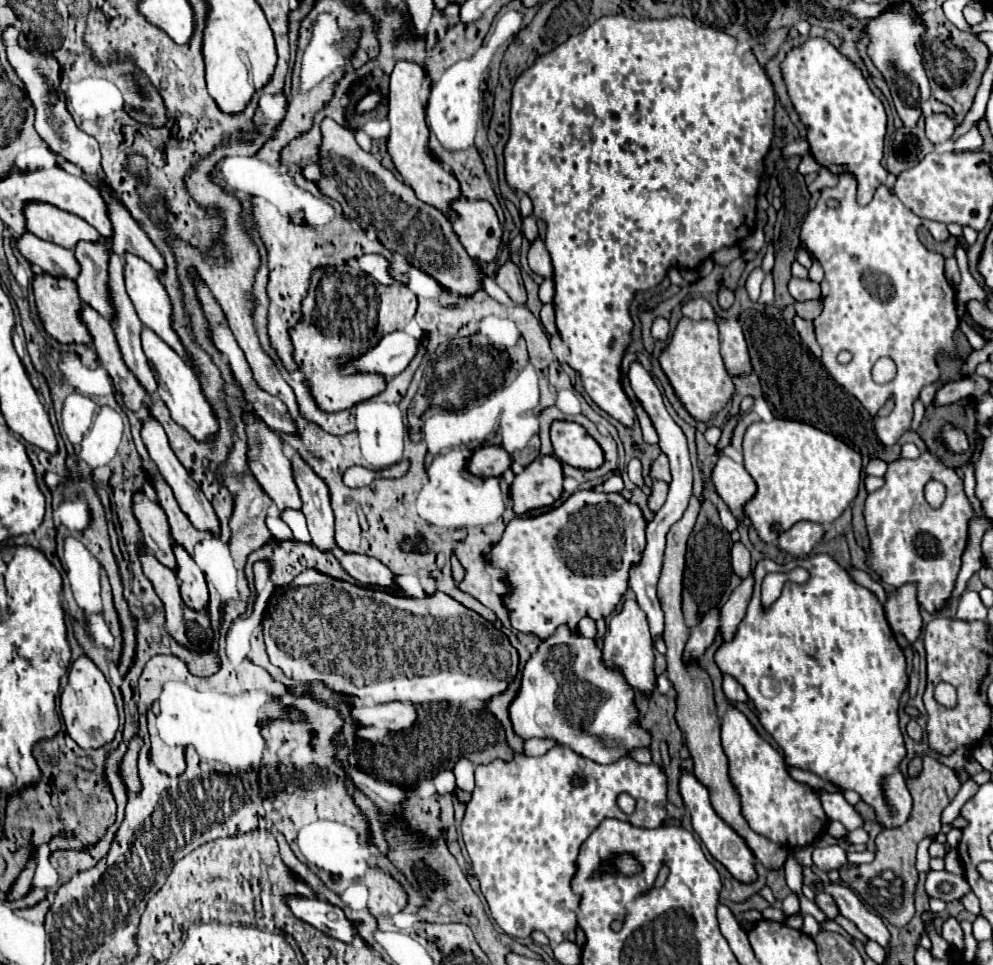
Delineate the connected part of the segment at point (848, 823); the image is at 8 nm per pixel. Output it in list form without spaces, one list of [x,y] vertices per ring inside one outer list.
[[[820,791],[820,795],[822,795],[824,811],[830,819],[840,821],[848,831],[858,829],[858,827],[864,825],[862,815],[844,799],[842,793],[824,793],[824,791]]]

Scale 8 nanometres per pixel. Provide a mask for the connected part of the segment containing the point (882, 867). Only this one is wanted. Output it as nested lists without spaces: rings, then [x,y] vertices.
[[[924,757],[922,773],[916,779],[908,779],[908,787],[914,799],[914,807],[910,811],[908,821],[900,827],[884,829],[876,837],[876,859],[872,863],[848,865],[844,871],[844,881],[848,881],[850,889],[854,889],[872,911],[876,911],[894,927],[904,927],[914,915],[914,887],[918,883],[916,845],[924,837],[936,835],[940,831],[940,815],[960,791],[960,781],[956,773],[946,765],[940,765],[932,757]]]

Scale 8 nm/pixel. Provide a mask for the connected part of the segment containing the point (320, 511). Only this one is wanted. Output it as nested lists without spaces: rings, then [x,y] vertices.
[[[300,455],[292,459],[292,467],[304,503],[302,513],[308,521],[308,531],[312,535],[314,547],[324,553],[336,551],[338,545],[334,541],[334,513],[330,507],[326,483],[314,475],[314,471],[300,459]]]

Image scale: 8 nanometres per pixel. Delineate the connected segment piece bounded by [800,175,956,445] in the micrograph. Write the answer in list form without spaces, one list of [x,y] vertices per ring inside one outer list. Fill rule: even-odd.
[[[840,175],[840,183],[830,189],[822,189],[822,195],[816,203],[814,209],[808,211],[800,239],[818,259],[818,263],[824,269],[824,279],[822,279],[822,303],[824,309],[820,317],[814,319],[816,327],[816,339],[822,347],[822,363],[832,375],[832,379],[844,387],[850,395],[854,395],[868,411],[878,411],[884,401],[894,395],[896,405],[888,417],[876,419],[876,435],[884,445],[894,445],[908,429],[912,423],[912,413],[914,413],[914,401],[918,399],[922,387],[934,383],[938,379],[938,353],[940,351],[952,351],[952,333],[956,329],[956,295],[952,285],[946,281],[944,275],[944,257],[940,253],[928,251],[918,235],[916,229],[920,225],[928,223],[908,211],[896,199],[896,195],[888,187],[878,187],[872,201],[868,205],[858,205],[856,203],[856,179],[852,175]],[[828,199],[836,199],[840,203],[838,209],[832,209],[826,205]],[[840,351],[850,351],[852,361],[846,365],[840,365],[836,361],[836,355]],[[880,357],[890,357],[896,359],[898,373],[896,377],[886,383],[878,385],[872,379],[872,365]]]

